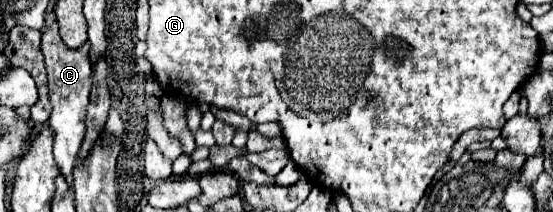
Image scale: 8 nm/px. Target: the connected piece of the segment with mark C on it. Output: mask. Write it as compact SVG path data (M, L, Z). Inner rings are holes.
M53 22L53 26L45 30L41 36L41 52L45 56L45 66L49 76L49 100L53 106L49 126L55 134L55 144L53 144L55 164L59 172L65 176L69 188L73 188L73 168L79 156L81 142L85 138L85 114L89 106L89 90L91 90L91 74L93 74L87 56L87 42L77 50L67 48L59 38L57 22Z

